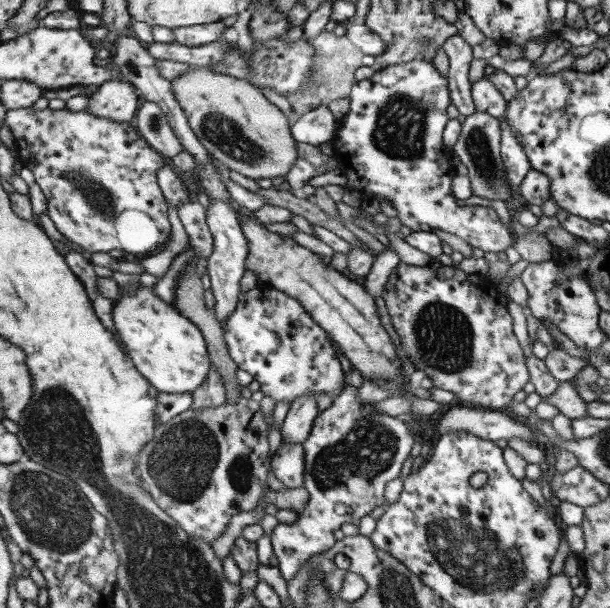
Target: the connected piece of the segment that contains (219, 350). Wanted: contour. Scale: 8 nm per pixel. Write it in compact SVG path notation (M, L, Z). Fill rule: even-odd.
M197 258L191 265L189 265L189 267L187 267L187 271L183 273L183 277L179 279L177 302L175 305L176 307L179 307L183 315L191 319L192 323L195 323L199 328L202 328L202 333L207 341L214 367L219 371L220 376L223 377L223 381L225 381L224 385L227 395L226 404L235 404L239 402L239 399L241 398L241 389L243 389L243 385L241 385L239 379L237 379L237 369L240 368L231 358L226 340L224 339L224 328L220 325L219 319L217 319L215 308L211 309L211 307L207 307L206 290L203 289L203 283L201 283L201 275L198 275L195 272L196 263Z

